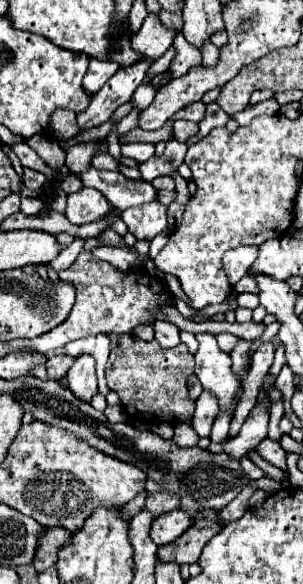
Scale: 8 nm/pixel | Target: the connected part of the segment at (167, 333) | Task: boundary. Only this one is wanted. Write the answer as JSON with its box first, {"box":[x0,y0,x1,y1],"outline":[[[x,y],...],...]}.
{"box":[153,319,181,347],"outline":[[[159,319],[159,321],[155,321],[153,329],[155,329],[155,341],[157,341],[159,345],[163,345],[163,347],[177,347],[177,345],[181,343],[177,325]]]}

